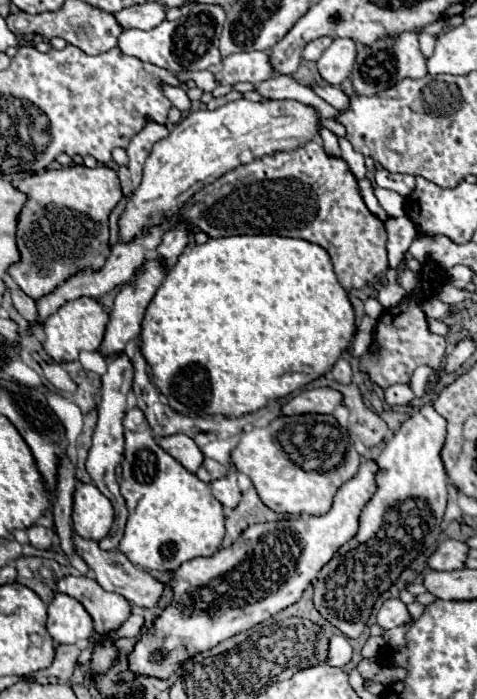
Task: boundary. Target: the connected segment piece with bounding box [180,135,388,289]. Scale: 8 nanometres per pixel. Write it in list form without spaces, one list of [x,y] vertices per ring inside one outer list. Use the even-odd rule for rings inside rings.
[[[320,135],[312,137],[304,147],[278,151],[232,169],[230,173],[226,173],[226,177],[214,181],[214,185],[206,185],[206,189],[198,191],[180,209],[180,217],[190,223],[190,231],[204,231],[210,237],[284,235],[316,243],[324,247],[332,257],[334,273],[338,275],[338,281],[344,289],[364,289],[374,281],[376,275],[388,269],[384,223],[364,205],[358,181],[352,175],[348,163],[340,157],[326,155]]]

